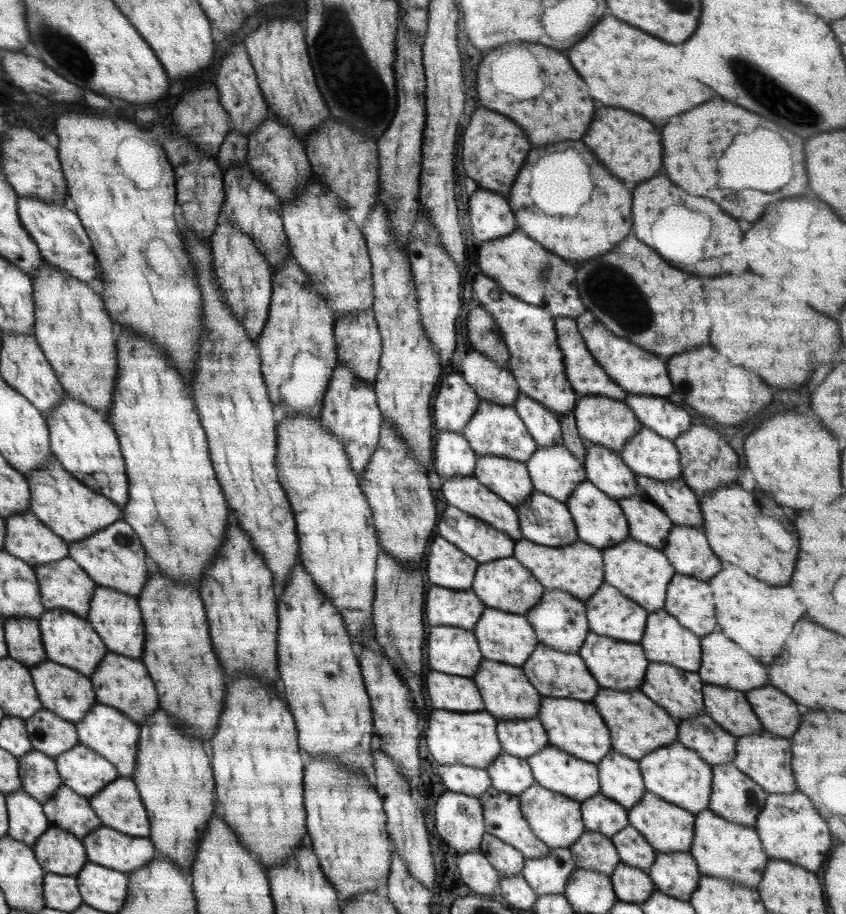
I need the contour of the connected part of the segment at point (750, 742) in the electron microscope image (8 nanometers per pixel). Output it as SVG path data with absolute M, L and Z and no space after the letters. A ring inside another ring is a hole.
M764 729L761 732L746 734L736 739L735 756L732 764L745 776L748 776L757 786L760 786L768 794L789 794L796 791L793 780L789 752L789 742L780 736L775 736Z

